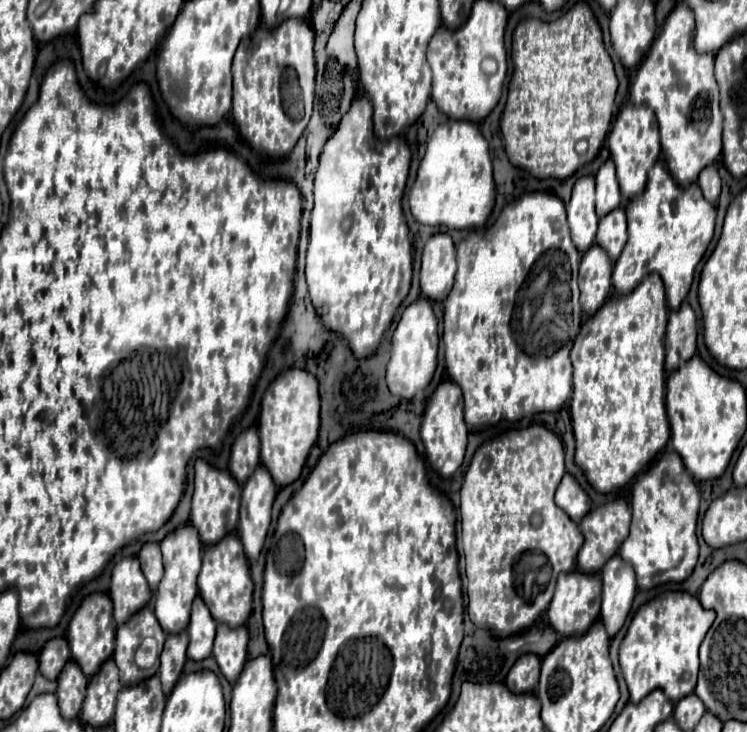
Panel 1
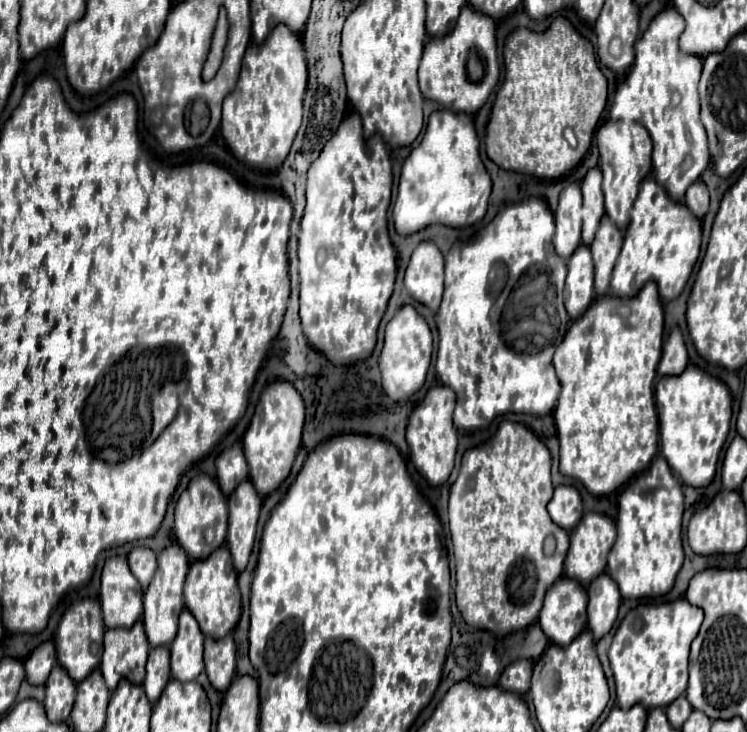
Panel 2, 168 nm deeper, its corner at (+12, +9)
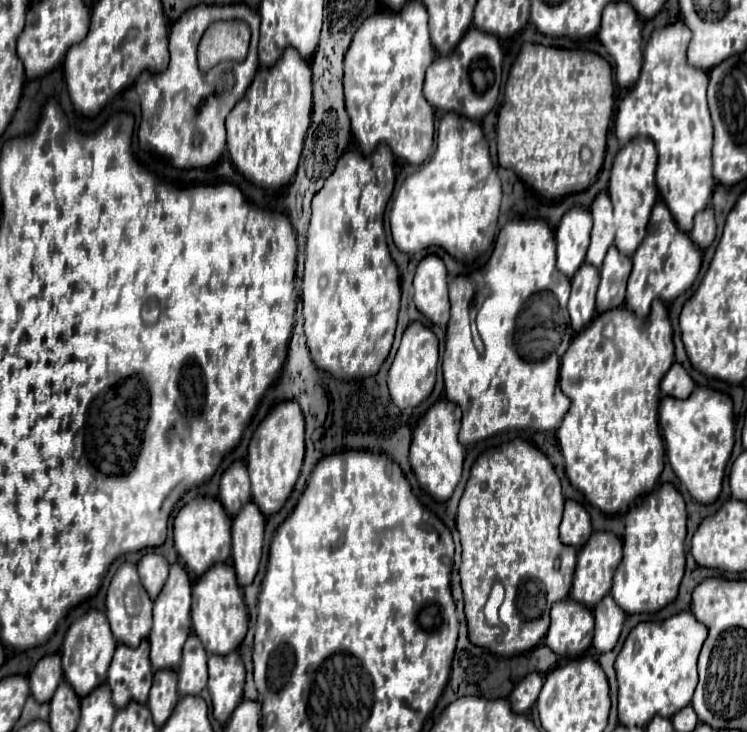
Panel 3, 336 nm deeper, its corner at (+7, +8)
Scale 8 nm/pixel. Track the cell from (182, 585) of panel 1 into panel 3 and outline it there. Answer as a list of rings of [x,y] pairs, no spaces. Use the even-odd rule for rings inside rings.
[[[173,563],[169,567],[169,577],[167,577],[159,597],[153,601],[153,629],[149,635],[153,669],[165,669],[165,667],[177,669],[177,665],[181,661],[183,643],[191,631],[189,609],[191,609],[191,579],[181,563]]]

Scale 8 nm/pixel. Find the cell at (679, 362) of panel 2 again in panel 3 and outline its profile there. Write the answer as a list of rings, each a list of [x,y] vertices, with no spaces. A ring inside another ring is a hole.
[[[673,363],[671,369],[665,373],[665,377],[661,379],[661,393],[663,395],[673,395],[673,397],[687,397],[693,391],[695,383],[689,377],[689,373],[685,371],[685,367],[681,363]]]

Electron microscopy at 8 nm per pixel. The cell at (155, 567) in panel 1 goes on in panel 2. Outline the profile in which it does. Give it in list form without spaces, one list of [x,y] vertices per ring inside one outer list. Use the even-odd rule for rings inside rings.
[[[134,548],[128,554],[128,564],[132,574],[138,578],[138,582],[142,584],[142,588],[148,588],[154,572],[156,572],[156,554],[150,548]]]

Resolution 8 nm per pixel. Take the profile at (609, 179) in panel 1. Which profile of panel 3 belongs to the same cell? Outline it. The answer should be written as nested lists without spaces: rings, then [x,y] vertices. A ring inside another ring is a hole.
[[[601,191],[595,197],[595,201],[591,205],[591,215],[593,215],[593,231],[591,231],[591,245],[587,249],[585,261],[595,267],[601,267],[603,257],[615,239],[613,207],[611,207],[611,199],[605,191]]]

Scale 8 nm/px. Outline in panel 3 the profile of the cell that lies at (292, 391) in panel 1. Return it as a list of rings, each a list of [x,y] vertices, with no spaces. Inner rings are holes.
[[[281,401],[255,429],[249,443],[249,453],[247,453],[247,467],[251,477],[251,499],[257,503],[257,507],[265,515],[277,513],[287,501],[287,497],[291,495],[303,465],[303,457],[305,457],[303,411],[295,401]]]

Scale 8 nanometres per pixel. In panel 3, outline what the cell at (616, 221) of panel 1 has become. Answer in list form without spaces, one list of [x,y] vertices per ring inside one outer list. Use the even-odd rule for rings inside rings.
[[[615,245],[609,247],[601,265],[601,285],[597,291],[597,311],[615,309],[625,301],[625,285],[631,273],[631,257],[623,255]]]

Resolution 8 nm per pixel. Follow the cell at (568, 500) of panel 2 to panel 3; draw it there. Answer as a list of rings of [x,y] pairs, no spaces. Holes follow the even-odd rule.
[[[573,499],[565,501],[559,531],[561,531],[561,541],[565,545],[573,545],[573,547],[581,547],[581,541],[585,541],[585,537],[589,537],[591,519],[581,503],[577,503]]]

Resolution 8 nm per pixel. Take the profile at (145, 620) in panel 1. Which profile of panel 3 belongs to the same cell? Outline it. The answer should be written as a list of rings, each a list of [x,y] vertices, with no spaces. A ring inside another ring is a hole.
[[[143,639],[135,649],[119,643],[107,673],[115,707],[121,709],[121,705],[127,705],[129,701],[147,703],[151,679],[153,667],[149,661],[149,641]]]

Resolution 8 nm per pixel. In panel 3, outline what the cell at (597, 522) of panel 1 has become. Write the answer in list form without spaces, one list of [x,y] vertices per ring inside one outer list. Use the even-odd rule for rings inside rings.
[[[595,531],[589,541],[585,545],[579,547],[579,555],[577,555],[577,567],[575,567],[575,575],[573,575],[573,587],[569,597],[577,603],[587,605],[589,609],[593,609],[597,605],[597,601],[601,601],[601,597],[605,597],[605,593],[609,593],[609,585],[613,579],[613,573],[617,569],[617,565],[621,563],[621,539],[609,531]]]

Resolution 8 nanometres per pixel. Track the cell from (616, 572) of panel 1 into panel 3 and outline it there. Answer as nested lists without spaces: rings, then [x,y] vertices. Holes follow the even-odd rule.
[[[605,595],[599,605],[593,609],[595,615],[595,637],[593,637],[593,647],[599,653],[611,651],[615,643],[619,641],[623,621],[625,621],[625,611],[613,601],[611,595]]]

